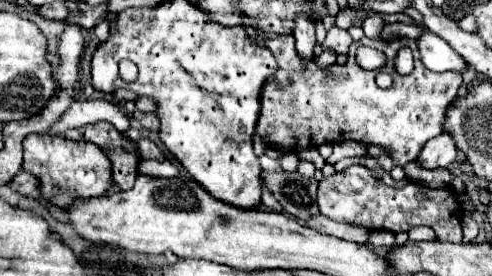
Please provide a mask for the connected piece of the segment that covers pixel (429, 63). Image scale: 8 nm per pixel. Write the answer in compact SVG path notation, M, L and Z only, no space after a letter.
M425 31L419 39L419 53L421 53L421 61L427 69L443 73L443 71L453 71L463 75L467 71L467 61L453 51L453 47L439 39L435 33Z

